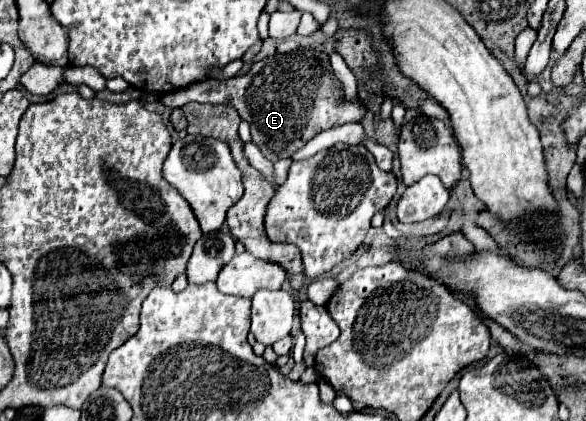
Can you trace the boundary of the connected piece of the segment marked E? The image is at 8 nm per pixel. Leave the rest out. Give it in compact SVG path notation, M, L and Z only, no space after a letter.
M303 48L291 54L275 54L271 58L255 62L243 76L233 76L227 80L209 78L195 82L189 88L169 92L161 98L161 102L169 108L181 108L191 100L231 104L239 116L251 124L253 142L271 162L293 156L293 152L303 148L321 130L347 122L359 122L365 114L361 102L345 102L343 90L333 78L327 54L317 48Z

